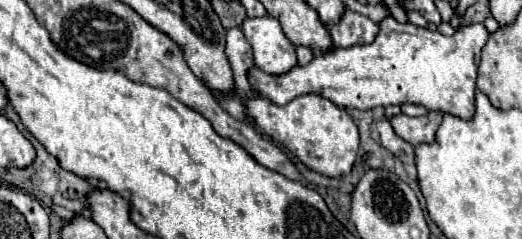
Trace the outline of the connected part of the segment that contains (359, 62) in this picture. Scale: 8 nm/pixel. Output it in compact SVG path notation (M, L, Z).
M392 16L384 18L378 36L372 44L336 48L334 52L320 52L306 66L294 66L290 72L272 76L258 68L250 70L250 84L254 90L274 104L288 104L296 96L322 94L340 108L370 110L390 104L420 104L428 110L446 112L462 120L474 116L476 70L480 52L490 36L484 24L468 24L452 36L416 24L400 24Z

